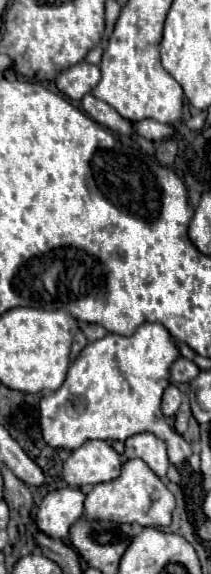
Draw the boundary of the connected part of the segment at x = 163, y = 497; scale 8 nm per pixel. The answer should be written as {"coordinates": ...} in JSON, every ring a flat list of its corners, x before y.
{"coordinates":[[139,458,125,460,121,468,121,476,117,480,95,484,93,490,85,498,85,518,107,520,119,524,139,524,143,528,165,528,171,524,171,512,175,508,175,496,167,490,167,486,153,474,153,470]]}

